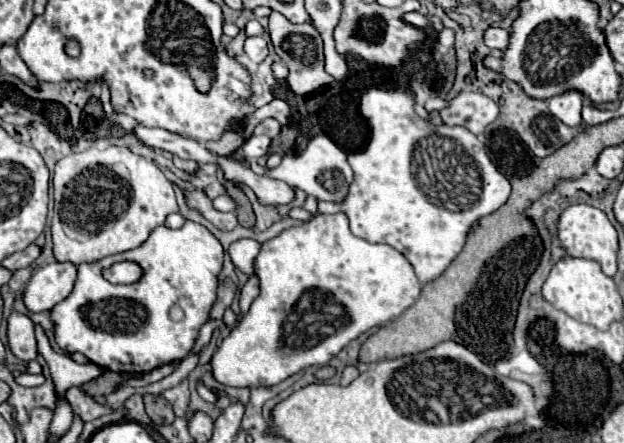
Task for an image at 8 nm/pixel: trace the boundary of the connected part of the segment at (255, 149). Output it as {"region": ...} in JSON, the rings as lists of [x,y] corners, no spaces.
{"region":[[[260,134],[260,136],[250,136],[244,140],[244,144],[240,146],[240,150],[246,154],[246,158],[260,158],[264,154],[268,154],[270,150],[270,138]]]}

